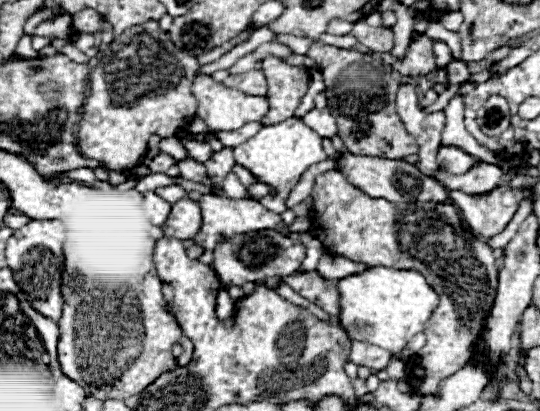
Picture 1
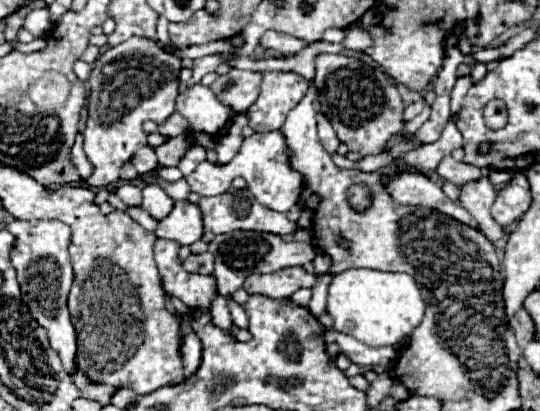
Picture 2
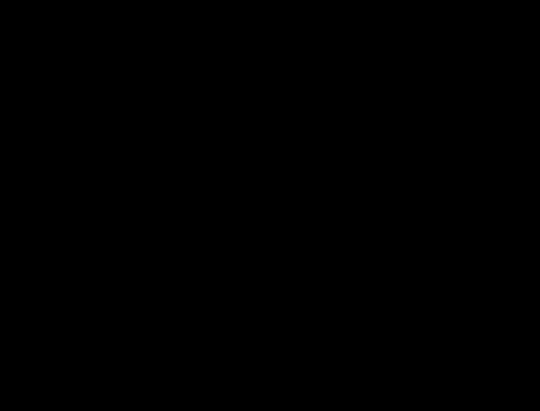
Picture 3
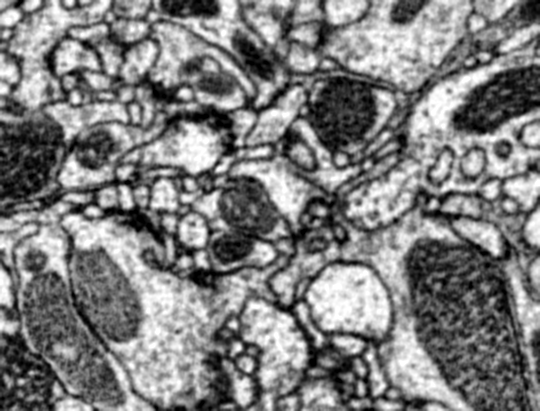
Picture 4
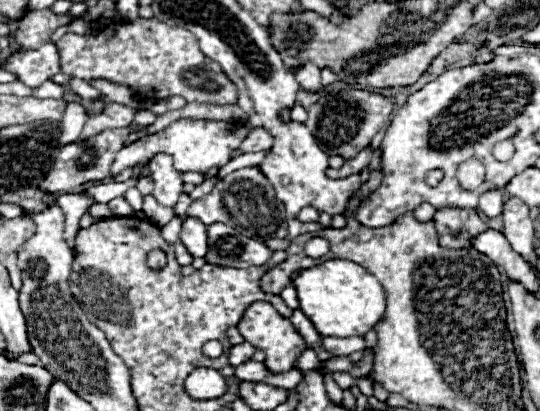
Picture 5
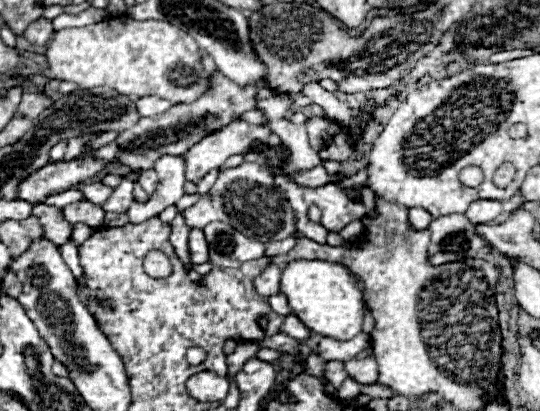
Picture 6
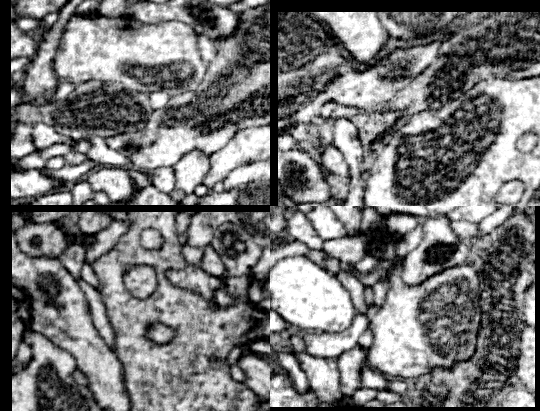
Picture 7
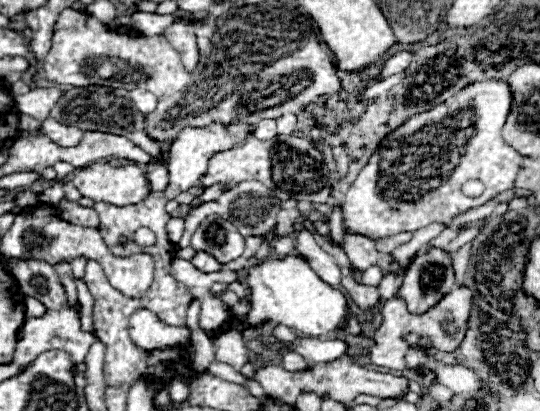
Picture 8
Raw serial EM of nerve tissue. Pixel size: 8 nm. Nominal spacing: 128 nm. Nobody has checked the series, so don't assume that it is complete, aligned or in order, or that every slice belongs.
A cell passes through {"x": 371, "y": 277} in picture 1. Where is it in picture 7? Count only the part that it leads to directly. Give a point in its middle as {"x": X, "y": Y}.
{"x": 308, "y": 297}

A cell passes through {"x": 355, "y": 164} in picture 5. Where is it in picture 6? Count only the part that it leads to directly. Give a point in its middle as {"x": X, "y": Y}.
{"x": 318, "y": 176}

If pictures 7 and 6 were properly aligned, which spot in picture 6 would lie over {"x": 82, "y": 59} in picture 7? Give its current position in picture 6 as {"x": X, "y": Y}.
{"x": 71, "y": 60}

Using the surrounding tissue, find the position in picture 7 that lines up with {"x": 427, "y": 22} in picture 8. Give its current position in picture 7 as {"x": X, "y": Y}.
{"x": 434, "y": 34}

